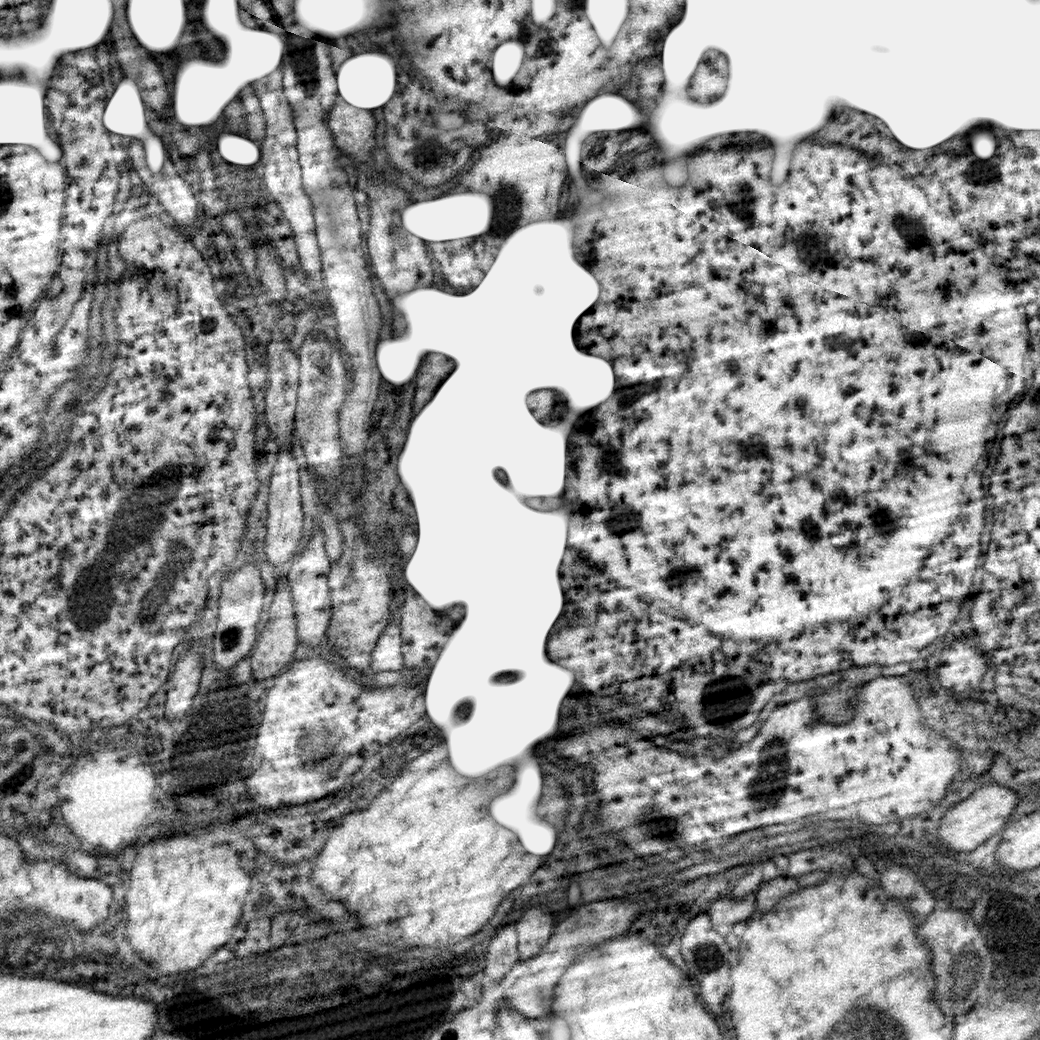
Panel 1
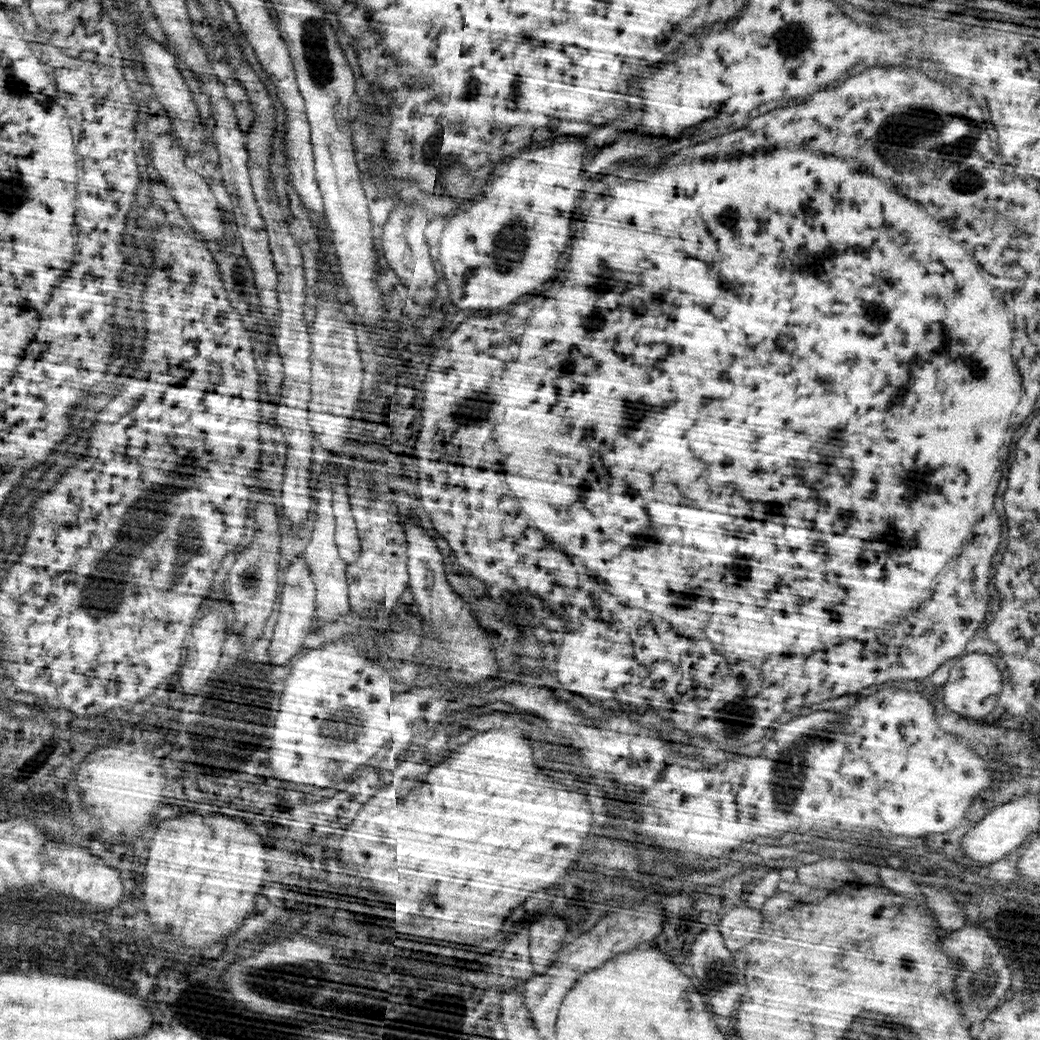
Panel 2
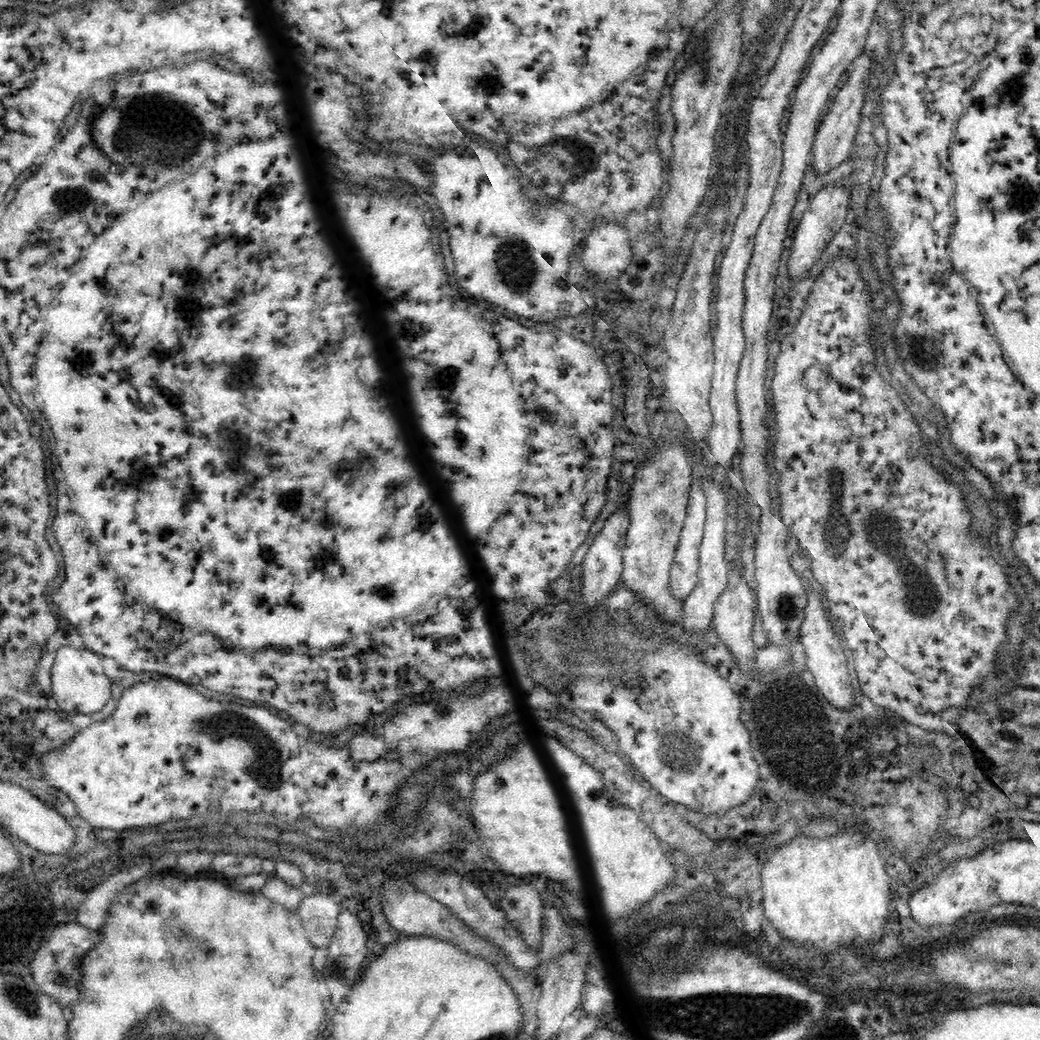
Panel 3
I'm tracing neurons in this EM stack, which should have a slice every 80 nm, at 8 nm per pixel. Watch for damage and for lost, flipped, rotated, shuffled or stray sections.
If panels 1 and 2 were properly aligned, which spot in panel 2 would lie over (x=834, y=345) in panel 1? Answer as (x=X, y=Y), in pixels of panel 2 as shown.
(x=845, y=364)

